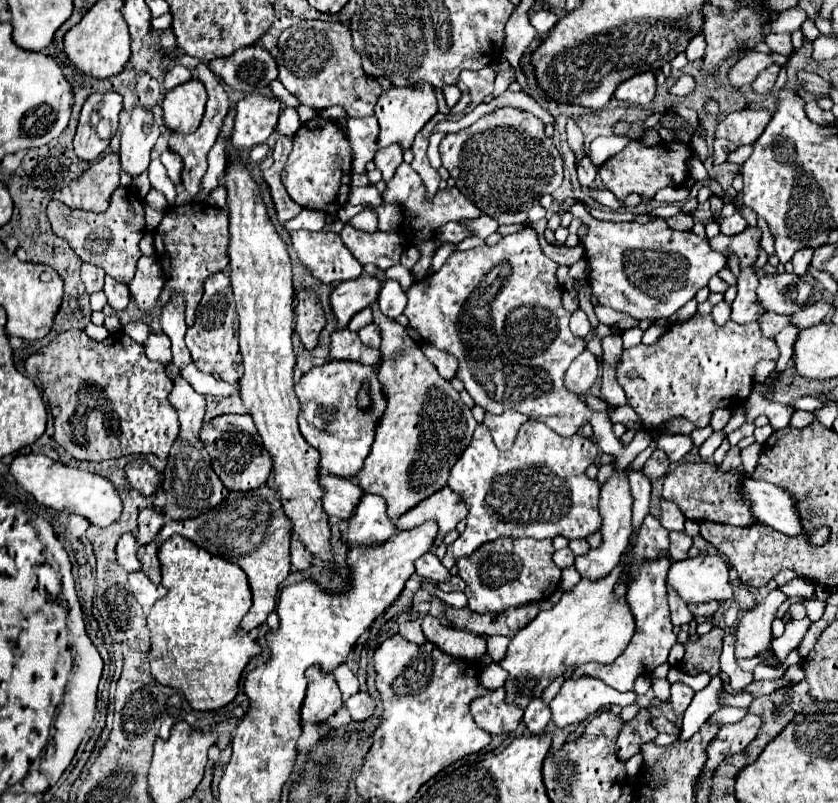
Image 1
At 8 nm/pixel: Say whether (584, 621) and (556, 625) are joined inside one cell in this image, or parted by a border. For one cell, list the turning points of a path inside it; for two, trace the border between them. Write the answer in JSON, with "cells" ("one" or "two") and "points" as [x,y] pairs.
{"cells":"one","points":[[570,622]]}

